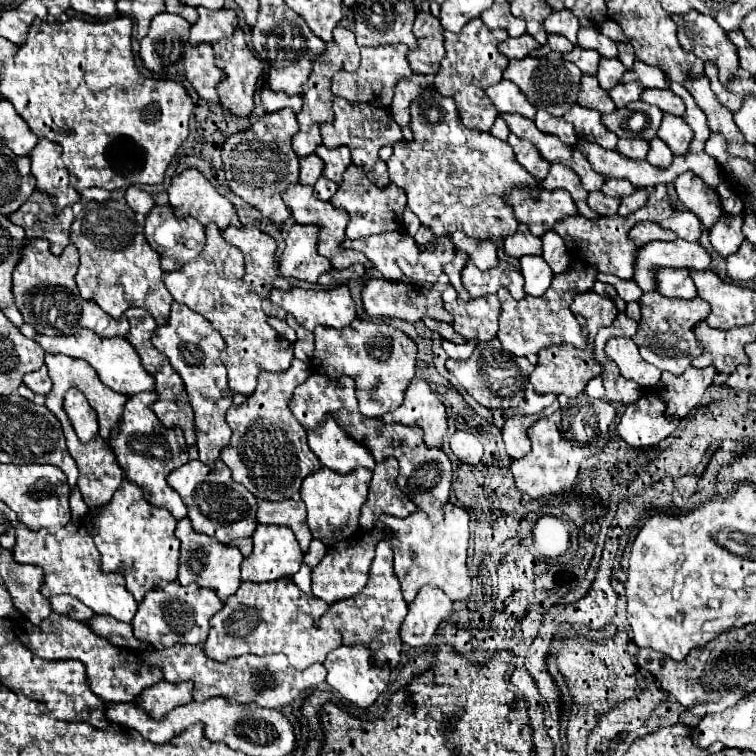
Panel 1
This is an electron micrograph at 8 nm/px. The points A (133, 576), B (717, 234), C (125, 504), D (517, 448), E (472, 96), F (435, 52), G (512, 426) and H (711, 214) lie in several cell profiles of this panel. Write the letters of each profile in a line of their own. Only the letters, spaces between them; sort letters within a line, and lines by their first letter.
A C
B
D G
E
F
H

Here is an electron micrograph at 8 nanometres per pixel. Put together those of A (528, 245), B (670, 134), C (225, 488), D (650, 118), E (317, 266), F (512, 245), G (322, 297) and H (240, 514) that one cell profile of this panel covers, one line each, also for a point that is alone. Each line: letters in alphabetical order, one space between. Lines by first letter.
A F
B
C H
D
E
G

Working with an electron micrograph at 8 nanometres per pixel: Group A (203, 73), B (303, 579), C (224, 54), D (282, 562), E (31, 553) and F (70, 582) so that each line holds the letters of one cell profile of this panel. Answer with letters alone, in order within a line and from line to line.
A
B
C
D
E F

